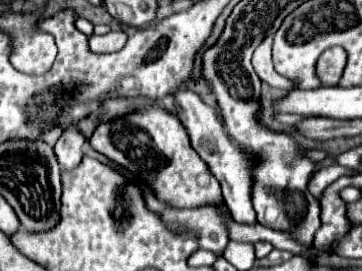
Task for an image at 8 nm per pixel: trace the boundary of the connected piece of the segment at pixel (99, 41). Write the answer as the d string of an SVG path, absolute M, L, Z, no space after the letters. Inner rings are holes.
M111 30L111 32L103 34L103 36L91 36L89 48L93 52L99 52L99 54L103 54L103 52L117 52L117 50L121 50L125 46L125 42L127 42L127 34L125 32Z

